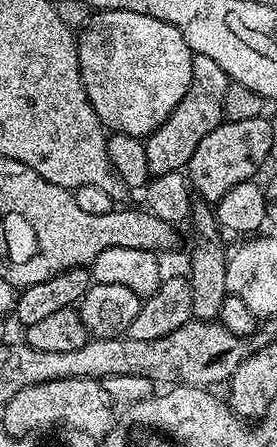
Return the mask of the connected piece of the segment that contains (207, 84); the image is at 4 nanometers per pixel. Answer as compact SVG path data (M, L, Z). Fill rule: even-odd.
M192 54L191 79L189 88L185 88L185 96L181 96L181 104L177 104L171 115L145 139L145 156L149 159L152 175L186 171L193 152L197 152L197 144L225 120L223 105L228 84L227 73L221 64L209 60L209 56Z

